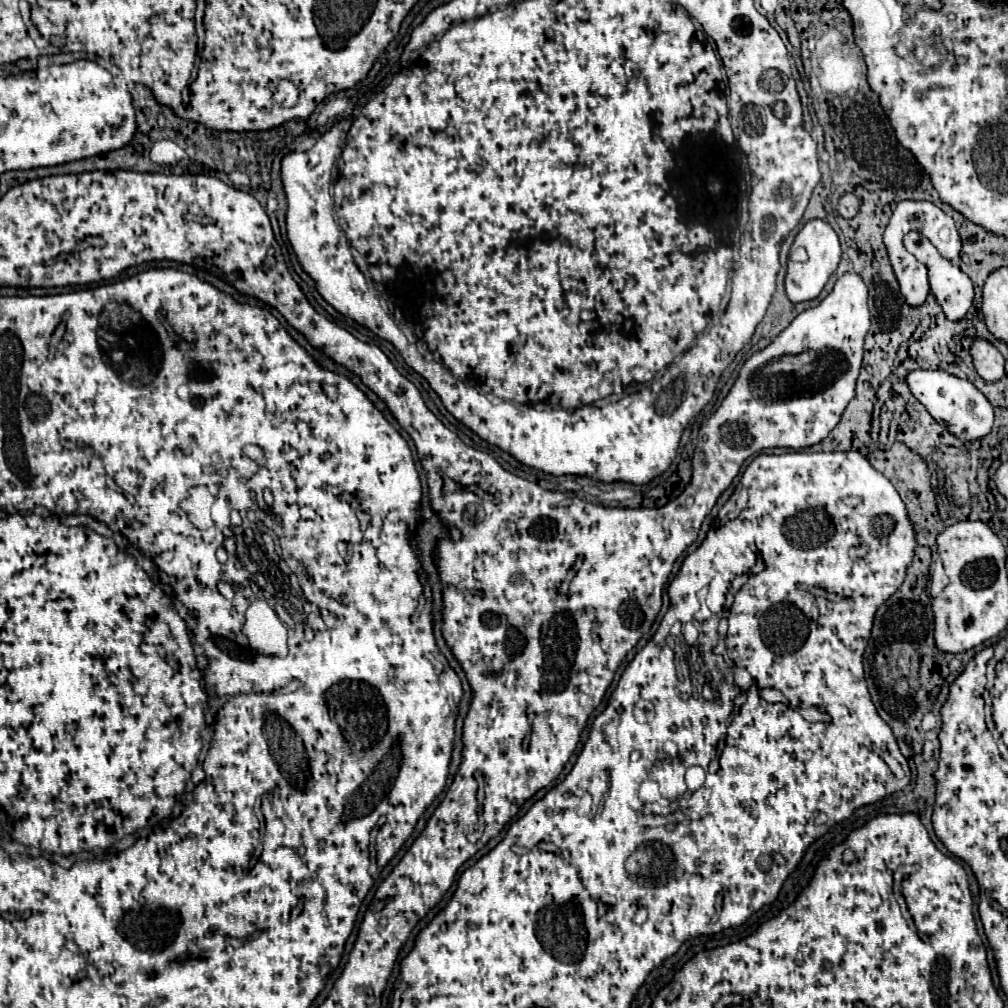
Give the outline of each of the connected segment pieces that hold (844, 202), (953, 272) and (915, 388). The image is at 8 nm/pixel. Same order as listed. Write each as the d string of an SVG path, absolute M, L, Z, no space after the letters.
M844 194L840 200L838 200L838 214L842 218L854 218L860 210L860 202L854 194Z
M908 232L904 236L904 246L908 252L912 252L920 262L924 262L930 270L928 270L928 278L930 278L930 290L932 294L936 296L938 304L942 306L944 314L948 320L962 320L970 308L972 308L972 302L974 302L974 286L970 282L970 278L960 270L960 266L956 262L948 262L944 260L936 248L930 244L928 238L924 238L920 232Z
M914 370L906 376L906 384L910 386L912 396L920 404L924 404L930 416L936 422L944 422L954 436L962 440L976 440L976 438L984 438L992 430L992 422L994 422L992 406L988 400L984 400L984 394L972 382L950 376L946 372Z

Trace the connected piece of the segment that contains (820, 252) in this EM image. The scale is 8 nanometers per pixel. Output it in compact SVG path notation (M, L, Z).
M810 220L804 224L804 228L796 234L792 248L804 248L808 252L806 262L788 262L788 272L786 272L786 294L790 302L806 302L818 298L822 288L826 286L828 278L836 272L838 262L840 262L840 242L832 226L824 220Z

